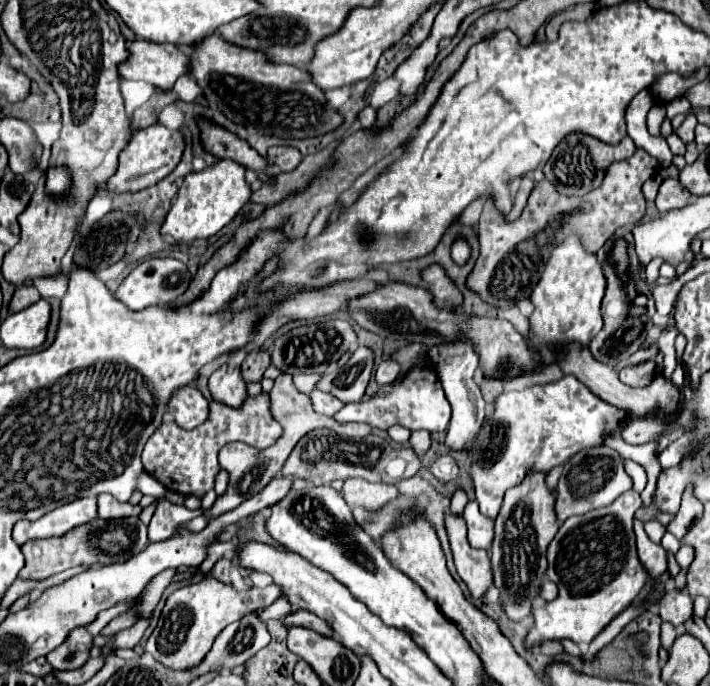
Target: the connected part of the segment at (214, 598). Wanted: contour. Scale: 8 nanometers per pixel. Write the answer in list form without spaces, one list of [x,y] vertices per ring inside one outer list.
[[[208,574],[196,584],[188,584],[188,586],[174,590],[166,598],[164,608],[162,608],[160,618],[158,618],[158,626],[154,628],[152,636],[148,638],[144,650],[150,652],[154,656],[154,660],[166,668],[186,670],[190,666],[196,666],[204,658],[204,654],[208,654],[214,638],[230,622],[236,622],[236,620],[244,618],[246,614],[256,612],[258,608],[272,604],[280,596],[282,596],[282,592],[274,584],[266,586],[266,588],[254,586],[250,590],[240,592],[234,586],[218,582],[216,578],[212,578]]]

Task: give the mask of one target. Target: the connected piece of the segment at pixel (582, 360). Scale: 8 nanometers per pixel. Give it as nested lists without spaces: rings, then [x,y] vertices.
[[[570,350],[570,354],[566,354],[566,358],[558,360],[558,364],[564,370],[564,374],[576,376],[582,384],[586,384],[602,400],[610,402],[612,406],[618,406],[618,408],[626,410],[630,416],[646,416],[654,406],[658,406],[660,408],[658,418],[660,418],[660,416],[666,416],[666,414],[674,412],[676,406],[678,406],[680,390],[672,382],[666,382],[662,376],[656,376],[652,380],[652,384],[646,386],[646,388],[630,388],[630,386],[626,386],[626,384],[622,384],[618,380],[618,374],[610,366],[600,364],[598,360],[594,360],[592,354],[590,354],[590,350]]]

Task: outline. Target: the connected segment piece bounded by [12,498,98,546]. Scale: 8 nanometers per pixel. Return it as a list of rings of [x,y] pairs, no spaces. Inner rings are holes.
[[[78,498],[70,504],[64,504],[42,518],[30,522],[30,520],[18,520],[14,524],[12,538],[20,546],[22,542],[30,538],[50,538],[50,536],[62,536],[72,526],[78,526],[82,522],[90,522],[98,518],[96,514],[96,498]]]

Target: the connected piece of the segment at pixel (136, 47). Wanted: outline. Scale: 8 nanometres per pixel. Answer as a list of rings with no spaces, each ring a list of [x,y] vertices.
[[[136,38],[128,52],[128,58],[118,64],[120,76],[128,80],[142,80],[162,90],[172,90],[176,78],[188,74],[188,54],[174,44],[156,44]]]

